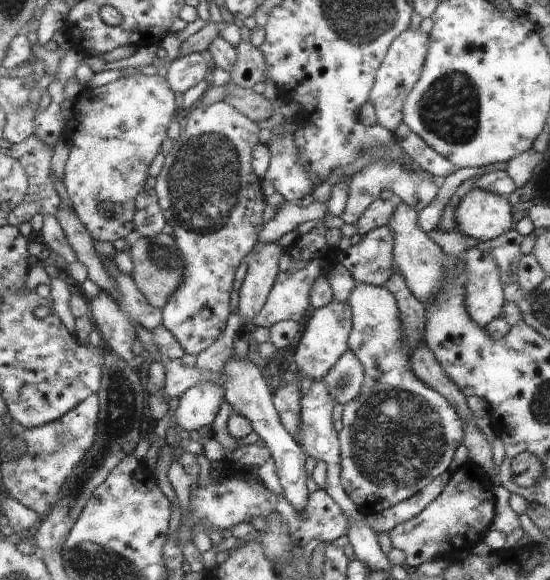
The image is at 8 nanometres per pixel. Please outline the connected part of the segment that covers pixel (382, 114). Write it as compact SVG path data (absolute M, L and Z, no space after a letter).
M418 29L405 30L391 46L389 54L379 69L375 88L371 92L371 103L375 108L377 127L382 127L397 132L404 122L404 108L409 92L417 86L423 78L423 70L427 66L429 58L429 46L431 46L431 33Z

